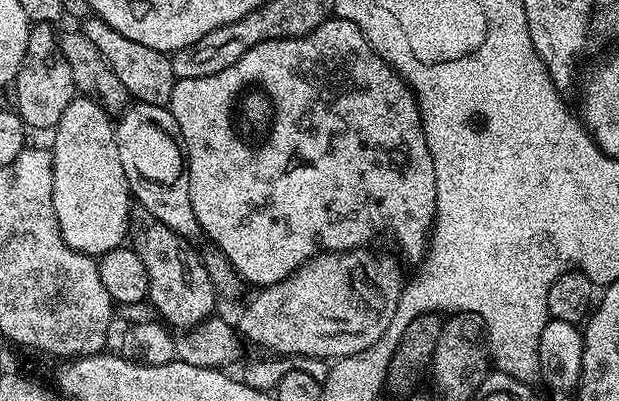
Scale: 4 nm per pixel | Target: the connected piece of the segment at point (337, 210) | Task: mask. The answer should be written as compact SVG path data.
M330 17L309 35L294 35L291 39L268 39L259 45L255 45L255 49L247 49L247 53L243 53L243 57L239 57L239 61L235 61L235 65L227 65L227 69L223 69L219 73L211 73L211 77L191 77L190 79L176 80L171 89L171 97L167 106L170 113L175 117L175 121L179 121L179 133L183 133L185 158L189 161L188 189L191 193L191 209L199 221L204 238L209 238L213 242L212 246L220 251L233 266L234 272L238 276L242 275L247 282L254 283L254 288L270 287L279 281L283 281L288 275L298 271L309 259L315 258L316 255L335 251L355 251L364 248L366 245L372 244L369 242L372 241L373 235L381 235L384 231L389 231L390 237L401 246L402 253L413 262L413 265L420 264L421 260L425 258L429 250L429 237L433 230L433 218L435 217L435 165L431 161L431 153L427 149L427 137L423 133L423 125L421 124L421 110L408 83L398 75L397 70L390 63L385 62L385 58L369 44L365 34L351 21Z

